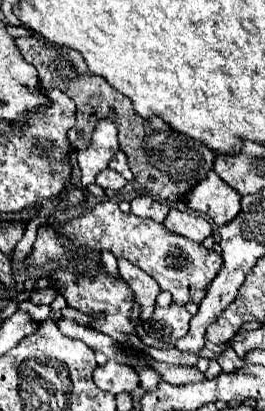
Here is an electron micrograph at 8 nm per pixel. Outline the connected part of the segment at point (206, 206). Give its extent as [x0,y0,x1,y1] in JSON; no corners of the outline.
[184,171,240,225]

